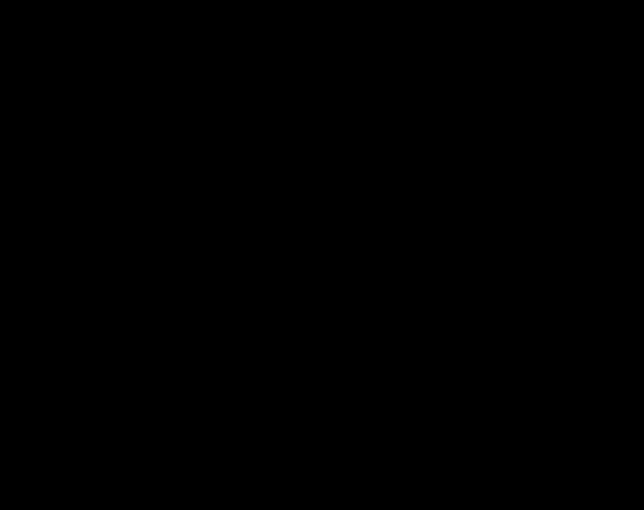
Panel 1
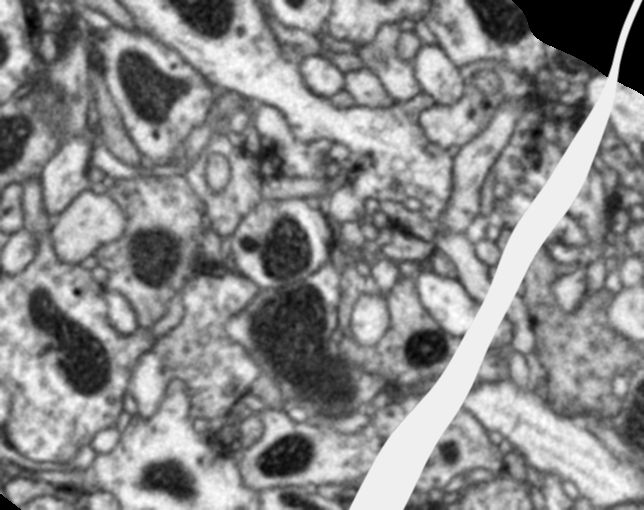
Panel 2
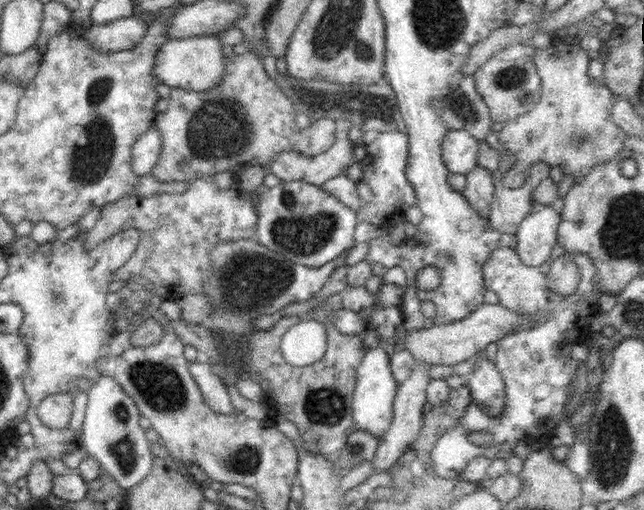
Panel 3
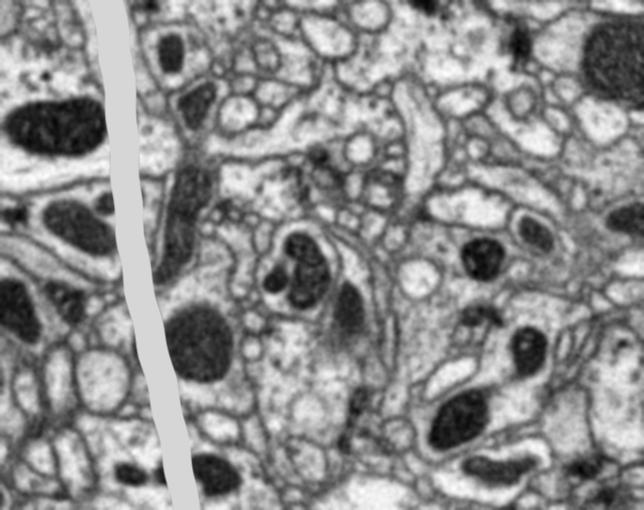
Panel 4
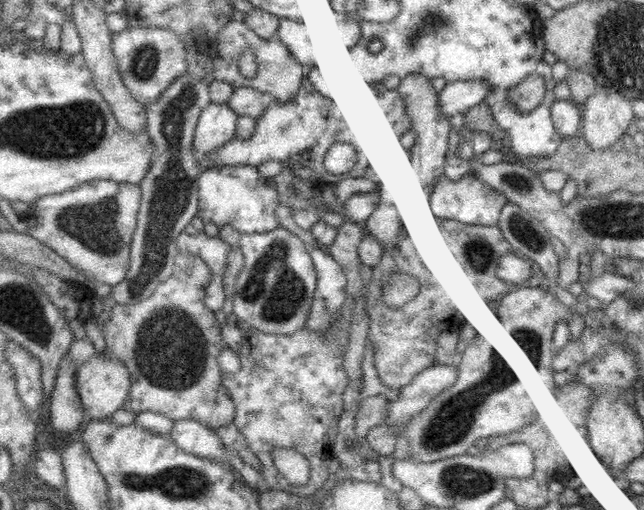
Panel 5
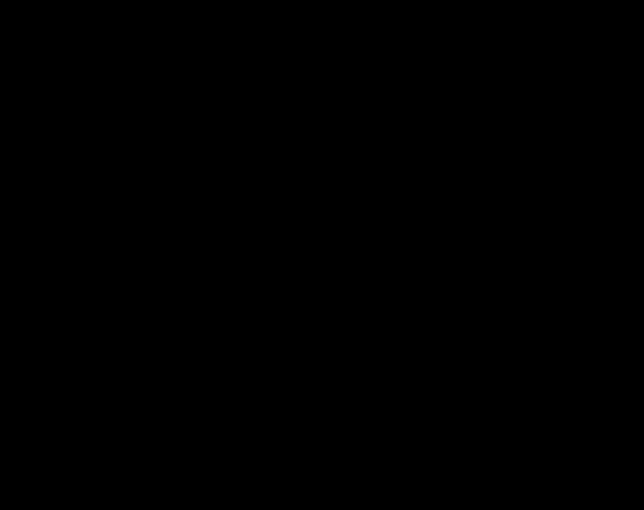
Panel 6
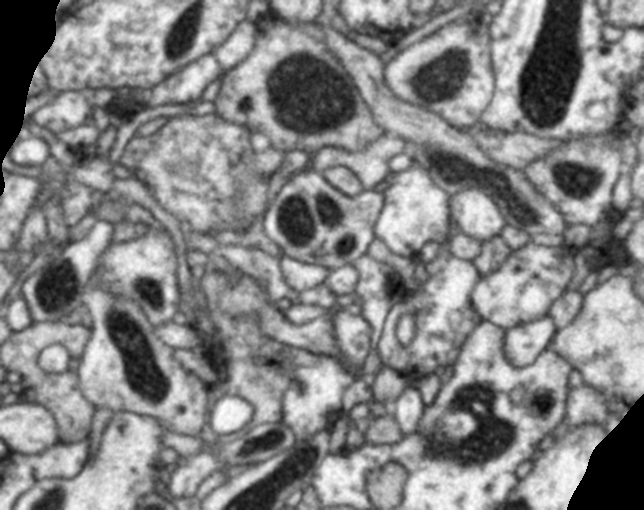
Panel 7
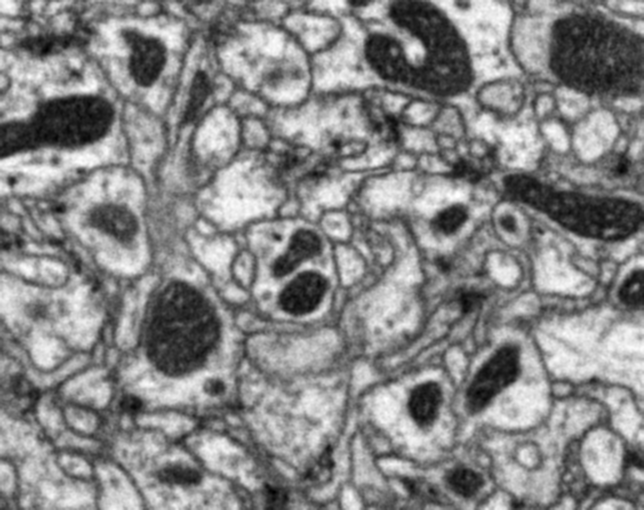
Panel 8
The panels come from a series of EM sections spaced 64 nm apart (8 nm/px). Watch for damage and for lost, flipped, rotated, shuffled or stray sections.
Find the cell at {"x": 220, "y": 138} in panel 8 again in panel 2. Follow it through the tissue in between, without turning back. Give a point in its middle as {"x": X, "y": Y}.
{"x": 321, "y": 76}

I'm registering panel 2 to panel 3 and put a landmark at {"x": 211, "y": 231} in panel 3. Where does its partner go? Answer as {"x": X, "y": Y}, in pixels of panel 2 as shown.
{"x": 228, "y": 321}

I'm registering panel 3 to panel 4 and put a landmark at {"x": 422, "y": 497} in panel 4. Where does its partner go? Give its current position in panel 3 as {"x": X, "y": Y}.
{"x": 85, "y": 361}

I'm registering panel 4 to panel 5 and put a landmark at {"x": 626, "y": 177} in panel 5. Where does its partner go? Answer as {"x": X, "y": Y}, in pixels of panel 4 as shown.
{"x": 636, "y": 177}

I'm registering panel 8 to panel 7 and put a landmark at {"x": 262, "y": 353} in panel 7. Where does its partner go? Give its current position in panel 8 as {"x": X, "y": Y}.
{"x": 436, "y": 269}

